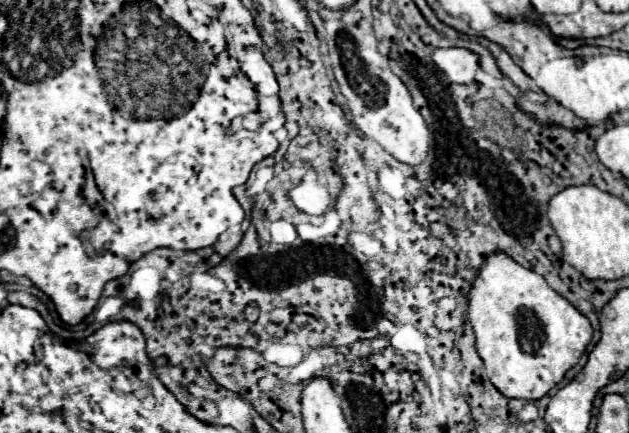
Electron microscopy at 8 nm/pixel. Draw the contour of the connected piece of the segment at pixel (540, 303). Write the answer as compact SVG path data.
M492 252L482 262L468 292L468 320L476 332L476 350L484 360L490 382L508 398L538 400L548 394L564 378L564 374L578 364L592 340L590 320L564 296L552 290L540 274L524 268L504 252Z

